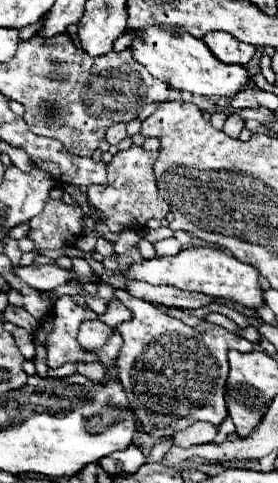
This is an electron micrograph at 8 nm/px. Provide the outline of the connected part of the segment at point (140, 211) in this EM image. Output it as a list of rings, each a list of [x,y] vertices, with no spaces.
[[[132,146],[126,152],[118,152],[108,164],[108,182],[102,186],[88,186],[88,204],[102,214],[102,222],[110,228],[112,234],[120,234],[122,230],[138,230],[152,218],[162,220],[168,214],[168,204],[160,198],[156,188],[156,176],[152,164],[156,162],[158,152],[146,152],[138,146]]]

